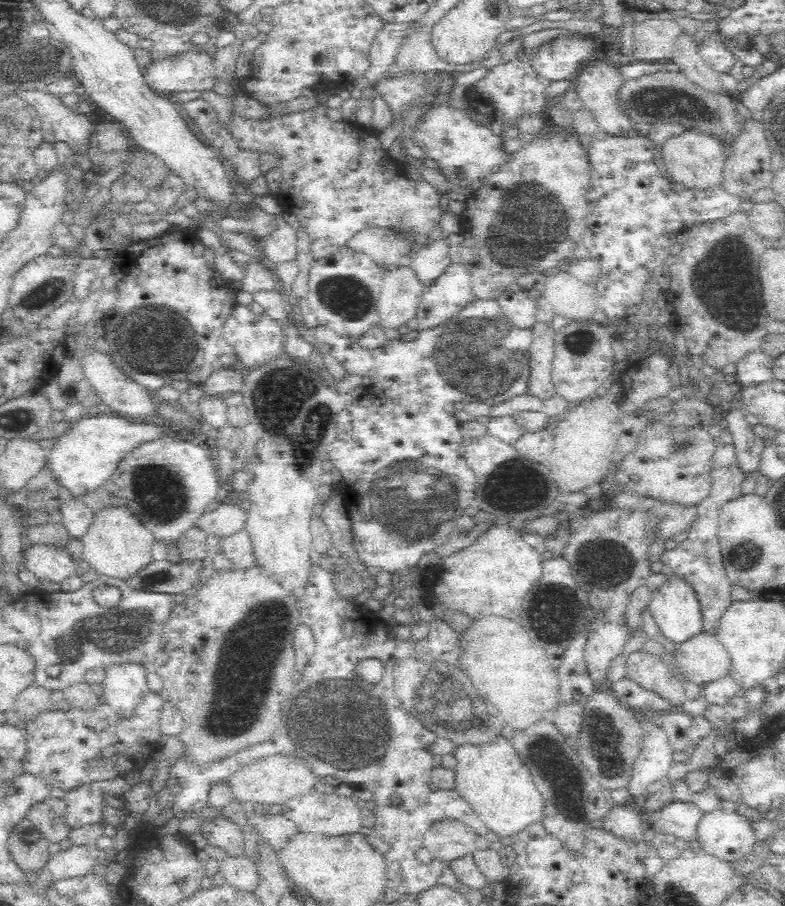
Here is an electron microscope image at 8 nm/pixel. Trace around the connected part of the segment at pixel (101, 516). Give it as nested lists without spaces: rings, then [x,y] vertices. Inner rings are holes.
[[[118,502],[118,506],[102,508],[100,512],[94,511],[92,524],[89,524],[88,530],[79,539],[82,543],[81,565],[86,574],[100,574],[122,581],[132,578],[153,561],[152,548],[158,543],[124,502]]]

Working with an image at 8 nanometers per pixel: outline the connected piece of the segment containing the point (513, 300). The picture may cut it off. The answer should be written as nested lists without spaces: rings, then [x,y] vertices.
[[[507,289],[495,301],[500,305],[504,316],[521,329],[530,329],[537,320],[537,306],[526,294],[526,290],[512,292]]]

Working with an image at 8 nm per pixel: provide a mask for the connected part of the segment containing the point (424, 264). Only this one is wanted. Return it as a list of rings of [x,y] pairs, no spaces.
[[[444,239],[420,250],[420,254],[416,254],[411,261],[411,270],[424,291],[432,287],[436,278],[441,278],[451,266],[449,248]]]

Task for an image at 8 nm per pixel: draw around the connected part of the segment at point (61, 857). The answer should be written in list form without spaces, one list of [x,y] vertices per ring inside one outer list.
[[[70,845],[65,851],[49,858],[46,868],[54,881],[84,876],[94,864],[96,858],[104,856],[97,846]]]

